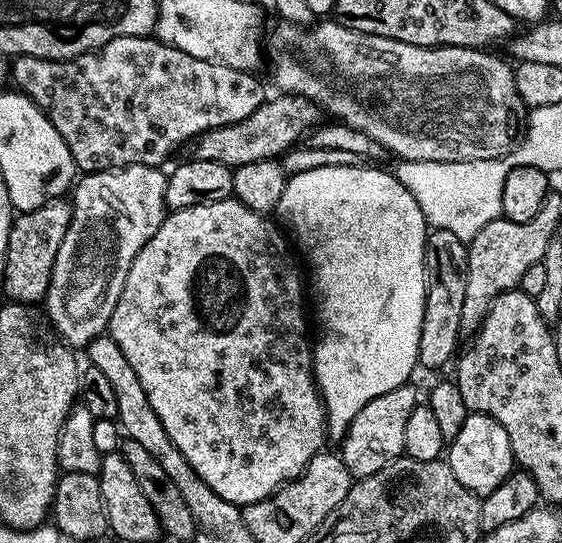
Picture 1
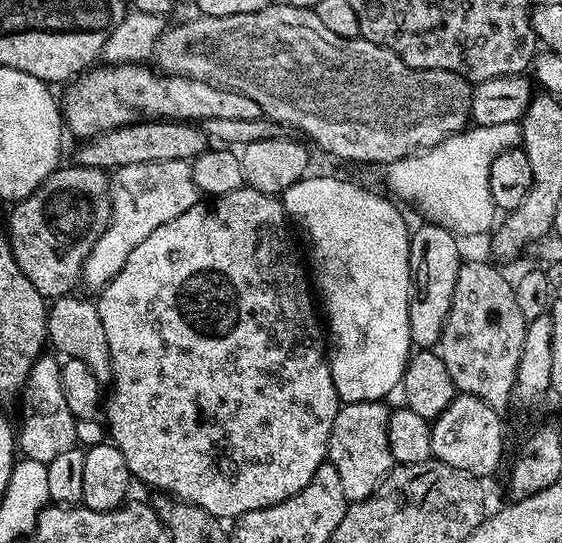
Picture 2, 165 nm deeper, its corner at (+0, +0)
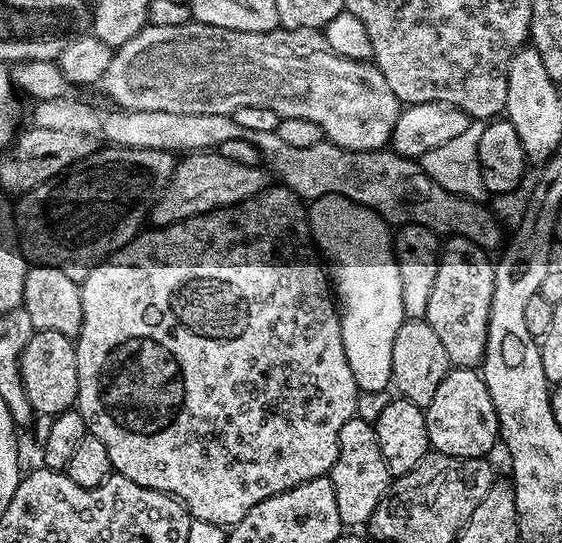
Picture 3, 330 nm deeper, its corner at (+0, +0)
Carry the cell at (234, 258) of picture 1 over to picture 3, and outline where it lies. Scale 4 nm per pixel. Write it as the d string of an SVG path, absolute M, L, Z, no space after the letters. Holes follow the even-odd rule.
M265 187L263 192L259 192L250 200L243 200L240 204L217 208L215 212L205 212L202 216L191 216L188 220L182 220L178 224L170 224L167 227L156 226L151 229L153 232L141 231L136 239L130 241L116 255L108 257L101 264L95 264L80 284L82 330L74 340L76 357L78 358L78 394L76 395L75 407L82 414L90 435L98 438L98 442L102 442L102 446L106 446L112 467L119 475L130 478L130 482L138 482L138 486L146 486L150 490L164 492L167 496L175 496L188 509L188 515L192 520L214 522L221 526L242 523L247 518L248 512L254 511L255 508L257 511L263 505L264 500L274 494L282 494L294 486L305 484L319 476L328 476L338 458L338 434L342 434L342 426L346 426L346 422L350 422L357 415L358 389L354 382L354 373L350 371L350 362L346 362L346 348L342 346L342 326L340 325L338 304L334 299L334 289L330 283L329 273L326 271L312 239L309 209L306 207L305 201L301 200L296 193L291 192L289 188L275 187Z

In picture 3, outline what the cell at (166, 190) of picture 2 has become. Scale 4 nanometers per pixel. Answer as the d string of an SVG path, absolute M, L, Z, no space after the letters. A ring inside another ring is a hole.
M216 150L185 155L172 171L172 178L160 199L153 204L151 223L156 226L178 224L191 216L202 216L205 212L215 212L217 208L226 208L240 204L243 200L250 200L264 191L264 176L266 177L266 172L263 167L230 163Z

